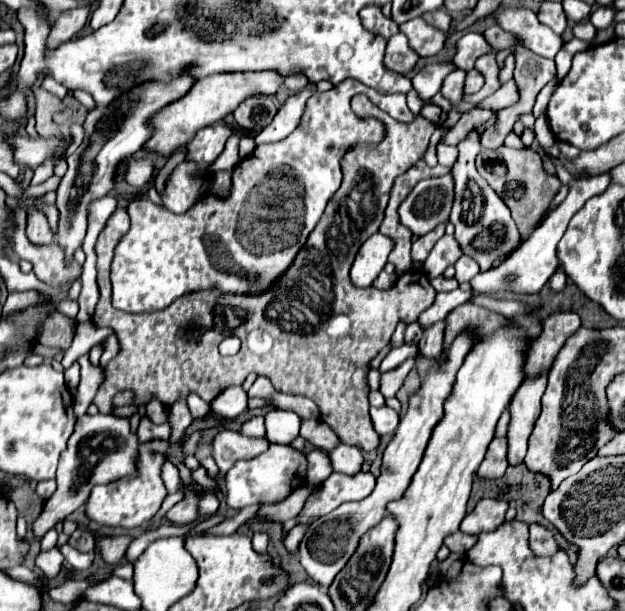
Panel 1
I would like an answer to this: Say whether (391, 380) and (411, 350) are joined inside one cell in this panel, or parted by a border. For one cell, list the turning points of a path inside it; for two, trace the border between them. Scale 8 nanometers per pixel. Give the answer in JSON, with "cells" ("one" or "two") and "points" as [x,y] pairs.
{"cells":"two","points":[[381,373],[385,373],[386,371],[391,371],[392,369],[395,369],[398,365],[400,365],[400,363],[403,363],[406,359],[415,358]]}

